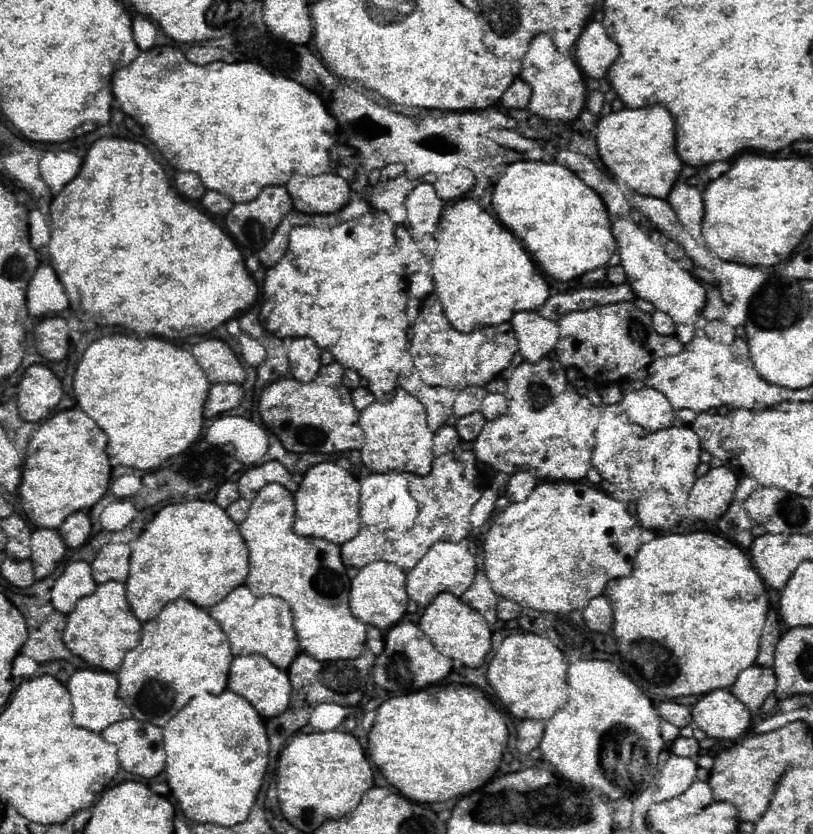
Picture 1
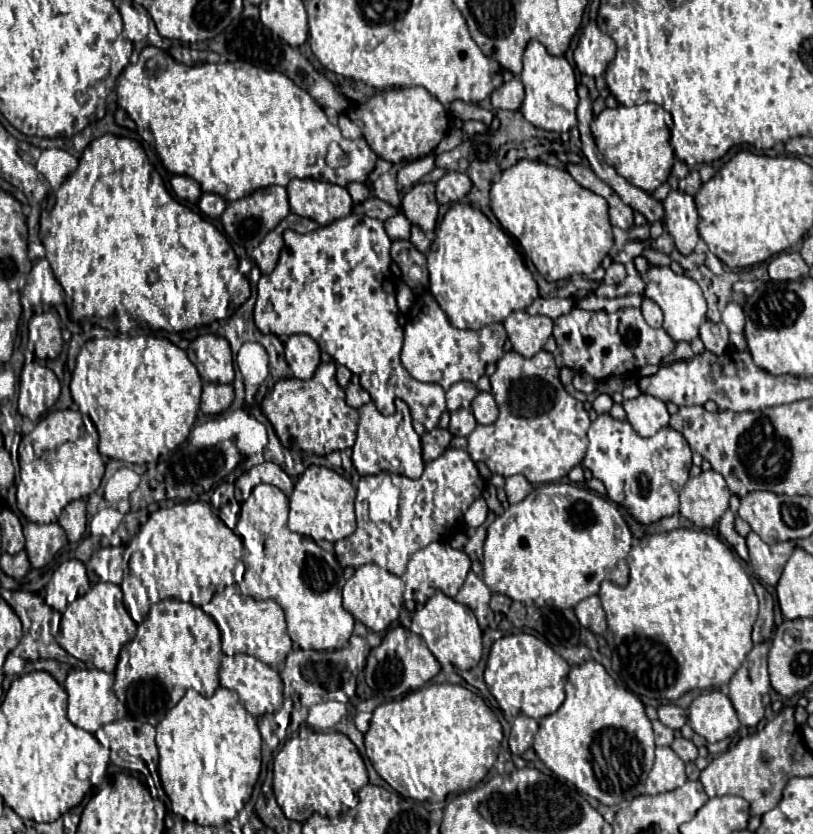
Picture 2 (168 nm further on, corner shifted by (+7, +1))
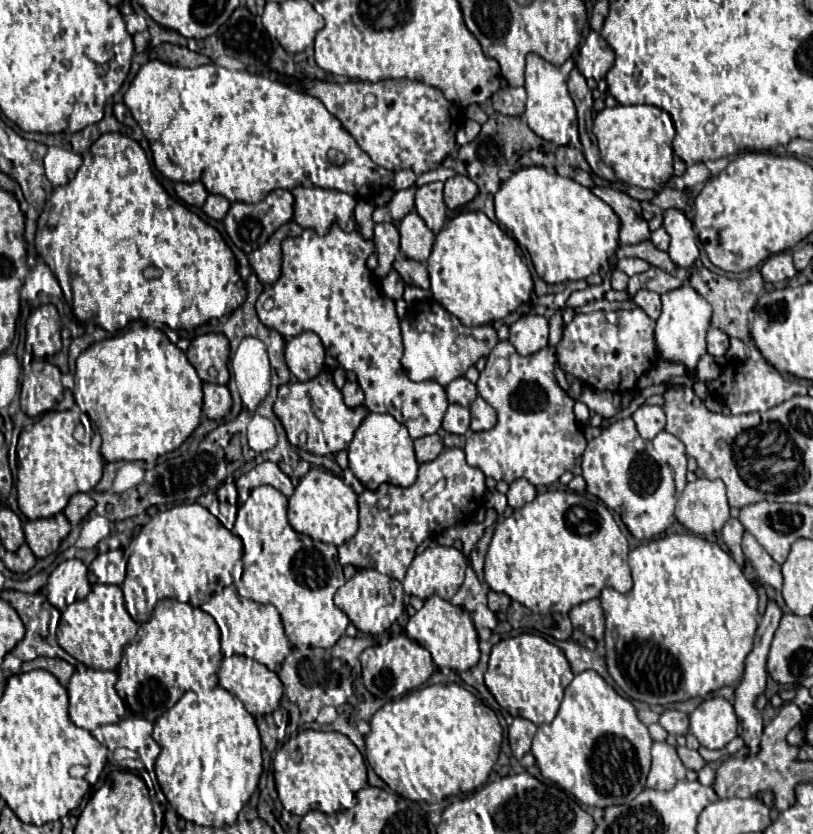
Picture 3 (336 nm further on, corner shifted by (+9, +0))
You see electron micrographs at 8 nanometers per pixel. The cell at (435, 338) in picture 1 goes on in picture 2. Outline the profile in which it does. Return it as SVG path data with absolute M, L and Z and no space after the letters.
M430 293L416 297L408 311L408 321L404 327L404 347L402 365L406 371L422 383L438 383L444 389L458 381L476 383L484 375L486 363L496 363L504 355L506 331L502 323L490 323L482 329L456 329L450 325L446 313L440 309Z

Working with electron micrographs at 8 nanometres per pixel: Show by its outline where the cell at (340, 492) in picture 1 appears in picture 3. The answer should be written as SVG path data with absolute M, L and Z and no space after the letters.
M312 468L296 486L294 494L288 498L288 522L290 526L310 536L312 540L320 540L326 544L344 544L358 530L358 502L356 492L344 484L342 478L332 472Z

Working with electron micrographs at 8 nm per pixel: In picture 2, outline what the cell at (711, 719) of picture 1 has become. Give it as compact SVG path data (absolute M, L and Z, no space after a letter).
M710 691L696 697L688 709L690 727L708 743L732 737L740 729L732 701L722 691Z

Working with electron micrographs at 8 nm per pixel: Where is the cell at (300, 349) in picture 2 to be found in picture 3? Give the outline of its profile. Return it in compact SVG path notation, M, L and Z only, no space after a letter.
M302 332L286 342L286 364L290 372L306 382L324 366L324 346L314 332Z

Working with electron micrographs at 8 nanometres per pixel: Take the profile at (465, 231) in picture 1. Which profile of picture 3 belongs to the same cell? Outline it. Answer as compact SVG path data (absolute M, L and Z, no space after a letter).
M460 212L440 230L428 258L428 274L433 300L464 326L502 320L520 304L528 302L534 292L532 274L518 250L518 244L484 212Z

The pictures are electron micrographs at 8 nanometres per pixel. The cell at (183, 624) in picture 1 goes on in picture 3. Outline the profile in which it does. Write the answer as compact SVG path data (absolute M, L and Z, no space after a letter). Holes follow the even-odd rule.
M164 598L156 604L152 618L140 624L134 642L125 648L121 662L116 668L116 692L126 702L132 714L156 722L180 700L188 686L188 682L180 682L180 678L176 676L178 668L186 668L186 676L192 674L202 686L202 690L210 692L218 686L220 662L220 628L214 618L200 608ZM174 656L182 658L174 662Z

